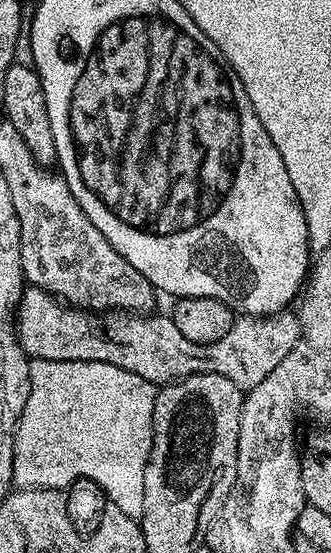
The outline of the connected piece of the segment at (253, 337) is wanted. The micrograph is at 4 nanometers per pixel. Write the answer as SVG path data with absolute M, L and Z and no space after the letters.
M28 286L24 289L20 307L16 309L16 333L22 350L32 360L109 364L146 378L153 386L171 384L198 374L222 374L222 378L230 378L230 382L234 382L234 386L238 386L245 394L273 373L274 368L290 354L290 350L294 350L300 337L300 317L291 310L276 312L273 316L237 315L234 326L230 326L226 335L218 338L218 342L209 344L199 344L190 342L190 338L182 338L182 334L178 334L178 326L174 326L171 315L152 315L126 312L93 314L82 308L73 308L41 288Z

